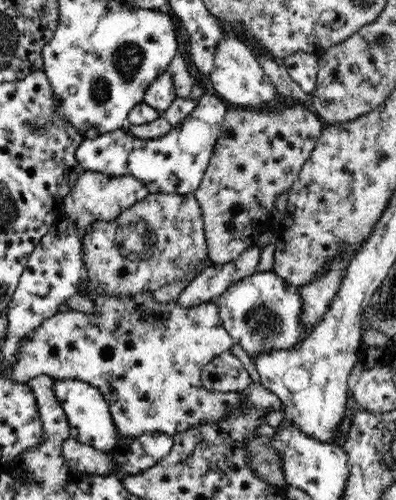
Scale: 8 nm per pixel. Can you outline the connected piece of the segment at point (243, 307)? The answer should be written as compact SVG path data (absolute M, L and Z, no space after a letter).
M258 271L235 282L217 299L216 304L224 329L234 344L239 344L250 357L272 349L293 347L306 337L299 318L302 298L298 295L298 288L272 271Z

